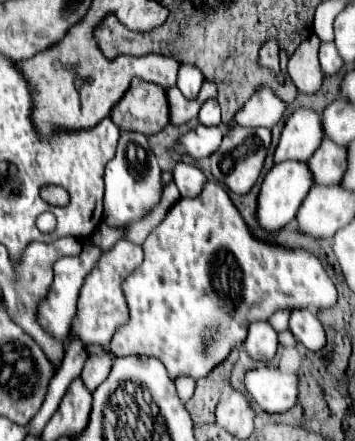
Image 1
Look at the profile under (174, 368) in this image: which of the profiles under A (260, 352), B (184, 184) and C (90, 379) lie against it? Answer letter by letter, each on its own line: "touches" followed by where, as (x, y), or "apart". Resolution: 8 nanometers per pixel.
A: touches (248, 329)
B: touches (198, 193)
C: touches (111, 351)

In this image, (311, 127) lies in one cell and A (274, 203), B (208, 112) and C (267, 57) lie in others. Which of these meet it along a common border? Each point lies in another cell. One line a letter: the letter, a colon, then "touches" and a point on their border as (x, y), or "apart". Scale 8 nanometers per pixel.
A: touches (291, 161)
B: apart
C: apart

